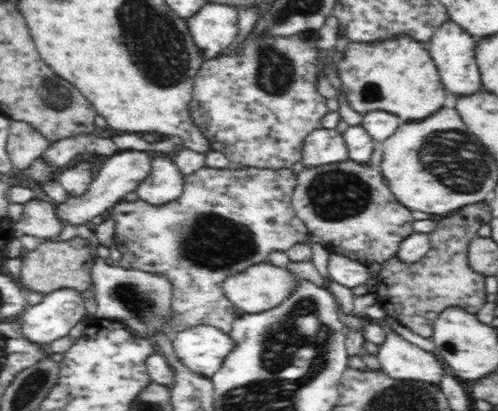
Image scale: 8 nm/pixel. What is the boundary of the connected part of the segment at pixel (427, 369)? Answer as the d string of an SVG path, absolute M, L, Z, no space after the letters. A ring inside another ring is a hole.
M384 329L385 335L377 350L381 368L394 378L440 386L444 370L436 355L412 344L396 331Z

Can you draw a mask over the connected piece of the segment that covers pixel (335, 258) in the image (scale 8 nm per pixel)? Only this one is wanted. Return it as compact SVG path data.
M330 252L328 255L327 270L329 276L336 282L356 288L362 283L369 286L368 292L374 293L376 288L376 279L368 277L367 266L360 261L354 260L344 255L344 253Z

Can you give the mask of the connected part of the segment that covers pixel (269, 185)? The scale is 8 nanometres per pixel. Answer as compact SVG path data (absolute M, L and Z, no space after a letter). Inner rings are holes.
M204 165L188 175L182 194L170 202L154 205L140 197L132 201L120 200L110 209L110 216L116 225L113 242L121 255L119 260L111 263L169 279L173 290L169 304L169 310L172 310L172 316L168 318L169 332L177 333L194 325L212 325L227 333L240 311L224 293L224 281L233 274L268 260L268 254L273 250L285 251L297 242L308 241L309 231L291 203L296 176L290 167L261 170Z

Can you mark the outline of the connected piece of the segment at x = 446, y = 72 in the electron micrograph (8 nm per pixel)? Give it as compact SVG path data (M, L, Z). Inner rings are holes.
M450 19L438 26L426 44L430 56L434 59L434 64L438 67L444 89L453 92L456 97L469 96L470 93L476 93L482 88L481 74L478 70L478 61L476 61L476 46L477 42L471 34Z

